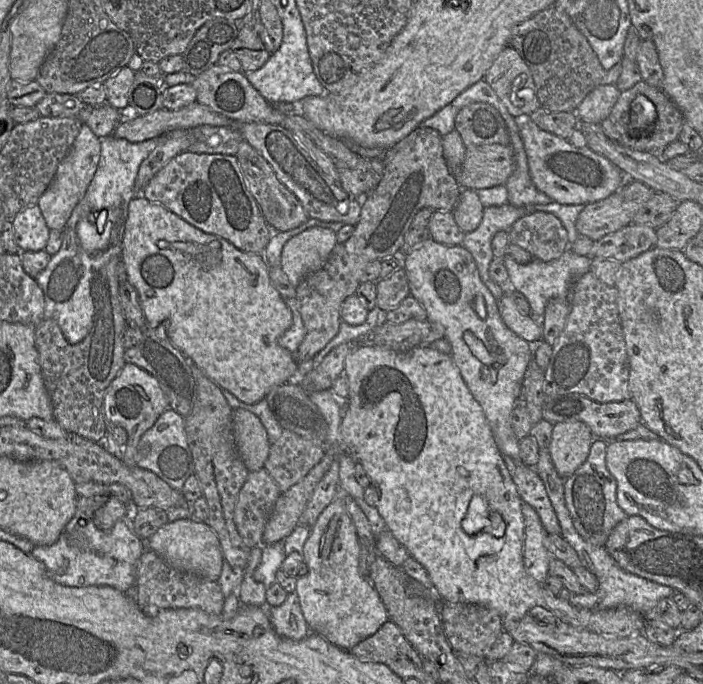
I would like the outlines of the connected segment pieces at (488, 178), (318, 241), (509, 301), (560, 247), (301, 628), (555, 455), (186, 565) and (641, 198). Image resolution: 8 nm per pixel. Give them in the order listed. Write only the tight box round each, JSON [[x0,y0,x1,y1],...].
[[455,145,514,189],[281,226,337,287],[498,291,543,344],[507,211,570,262],[267,592,311,641],[549,422,594,480],[148,518,224,581],[575,181,654,242]]

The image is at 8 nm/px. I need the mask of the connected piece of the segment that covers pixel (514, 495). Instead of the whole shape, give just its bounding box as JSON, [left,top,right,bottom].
[263,342,646,638]

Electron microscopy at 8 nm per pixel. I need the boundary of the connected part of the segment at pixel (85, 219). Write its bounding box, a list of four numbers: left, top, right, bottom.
[35,135,158,344]

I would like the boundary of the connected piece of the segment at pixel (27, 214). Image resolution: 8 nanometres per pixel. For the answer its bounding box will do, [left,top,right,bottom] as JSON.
[12,204,50,251]

